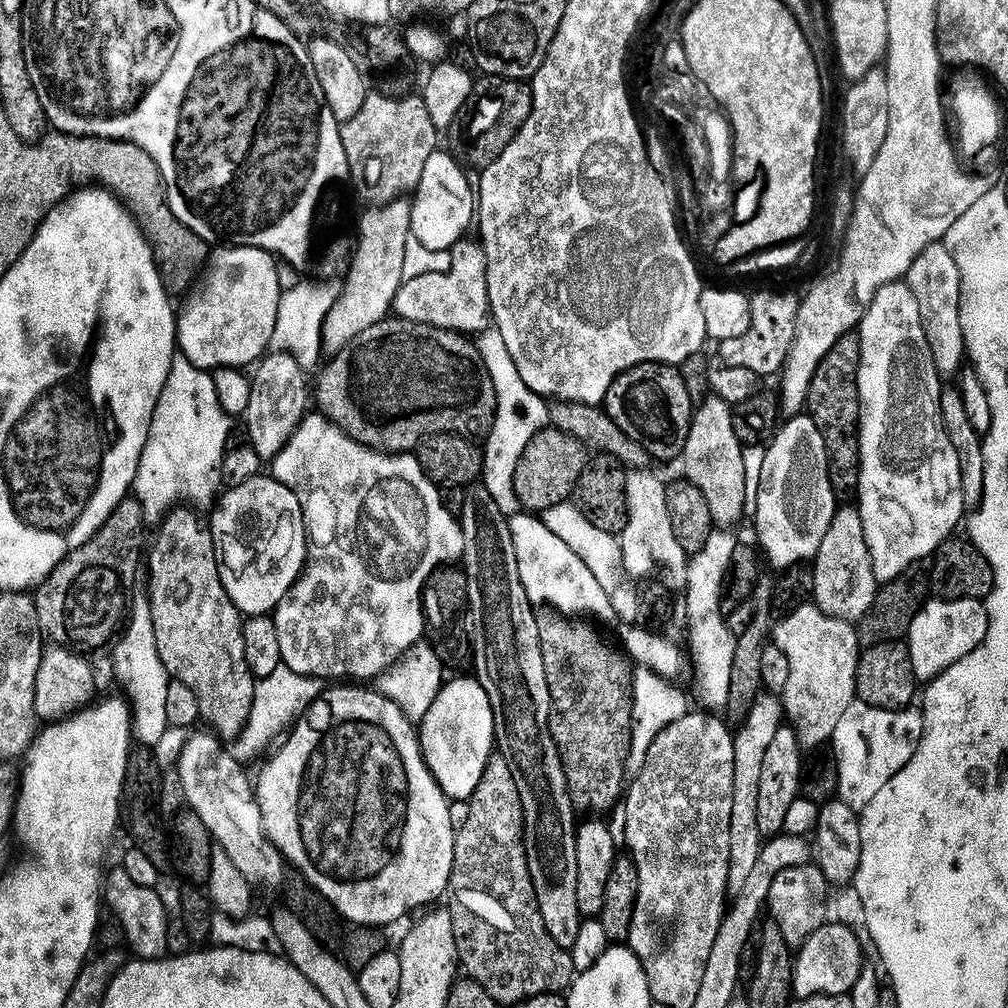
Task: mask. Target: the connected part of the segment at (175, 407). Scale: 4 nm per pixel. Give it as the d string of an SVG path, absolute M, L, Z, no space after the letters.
M183 354L172 359L172 369L166 378L166 386L158 398L154 418L150 422L150 434L138 462L138 474L134 485L134 499L142 506L144 519L156 526L177 506L191 506L201 510L217 503L222 492L223 460L230 448L228 435L232 432L233 417L220 405L212 372L194 366Z

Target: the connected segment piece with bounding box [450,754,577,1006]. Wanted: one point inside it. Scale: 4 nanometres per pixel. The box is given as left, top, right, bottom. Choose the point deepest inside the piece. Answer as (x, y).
(503, 944)

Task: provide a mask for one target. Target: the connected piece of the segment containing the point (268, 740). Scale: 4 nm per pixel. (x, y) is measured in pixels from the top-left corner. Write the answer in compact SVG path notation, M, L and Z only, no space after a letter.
M285 666L278 667L274 674L261 679L256 685L250 718L242 734L231 745L232 757L242 765L251 765L251 760L258 759L268 747L271 749L295 725L304 715L304 711L319 698L321 691L322 684L319 679L296 674Z

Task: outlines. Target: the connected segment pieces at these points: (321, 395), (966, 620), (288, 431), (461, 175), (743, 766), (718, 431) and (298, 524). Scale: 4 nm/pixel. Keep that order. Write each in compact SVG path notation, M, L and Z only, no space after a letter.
M389 318L358 334L354 342L350 342L327 363L323 365L325 368L320 382L314 386L314 400L320 403L319 411L345 434L378 452L411 453L419 441L431 432L453 432L467 438L484 438L494 426L494 381L477 348L477 341L463 332Z
M929 599L914 618L906 637L917 681L937 680L942 673L950 670L950 666L978 650L987 633L988 606L985 601Z
M284 352L265 355L264 359L259 361L256 370L256 376L251 377L250 406L246 413L246 421L248 420L246 440L257 452L260 461L271 462L278 458L278 454L282 454L290 438L300 429L300 423L309 411L310 384L308 386L304 381L305 369L300 368L298 362L294 362L294 358Z
M438 150L434 154L430 154L430 159L426 161L426 170L422 170L422 182L418 185L412 200L412 234L411 239L422 242L422 246L426 246L430 250L442 250L443 252L451 252L453 246L459 240L465 239L469 235L468 227L474 224L474 184L468 181L469 173L462 167L461 161L457 160L455 155L448 150Z
M761 694L748 717L734 736L734 814L730 814L730 870L728 890L734 894L746 886L748 876L758 862L758 854L766 843L765 833L758 830L758 793L762 778L762 761L774 734L785 723L784 706L776 694Z
M709 395L704 405L695 409L690 434L682 441L684 454L683 475L702 492L710 506L713 525L720 530L735 529L735 524L744 516L744 507L750 504L750 473L744 461L745 445L734 434L732 421L733 405L717 396Z
M259 474L250 477L242 485L229 487L219 497L214 511L216 513L210 519L210 527L226 594L230 594L234 606L245 617L275 613L282 598L286 598L288 591L296 585L296 579L300 577L304 564L308 561L308 535L304 529L304 515L298 498L271 475Z

